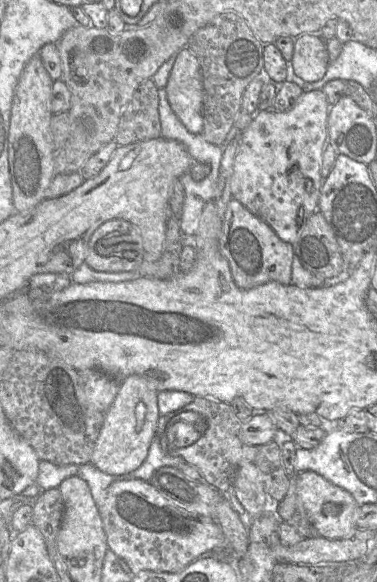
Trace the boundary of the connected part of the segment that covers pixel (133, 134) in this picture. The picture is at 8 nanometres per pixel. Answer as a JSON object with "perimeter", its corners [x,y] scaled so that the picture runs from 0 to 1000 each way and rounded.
{"perimeter":[[[403,134],[377,141],[321,198],[302,242],[313,251],[427,235],[419,151]]]}

